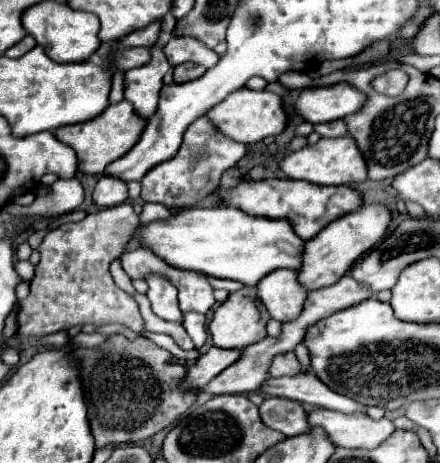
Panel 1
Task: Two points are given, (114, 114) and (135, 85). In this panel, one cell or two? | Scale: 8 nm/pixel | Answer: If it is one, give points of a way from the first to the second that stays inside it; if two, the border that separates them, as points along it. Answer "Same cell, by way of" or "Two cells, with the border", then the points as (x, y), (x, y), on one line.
Two cells, with the border (124, 100), (127, 100), (130, 104), (133, 104), (133, 109), (135, 110), (135, 113), (141, 119), (143, 119), (144, 122), (146, 122)

